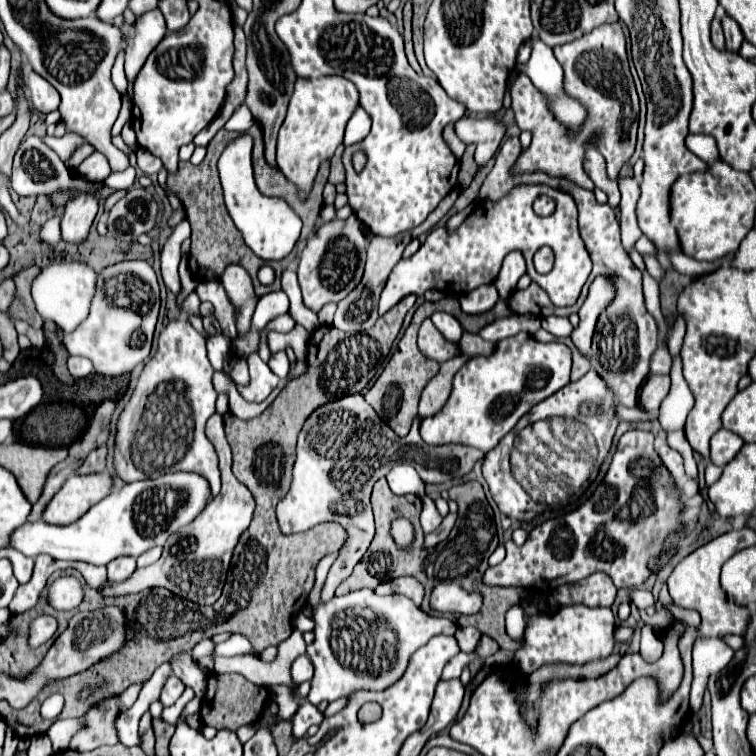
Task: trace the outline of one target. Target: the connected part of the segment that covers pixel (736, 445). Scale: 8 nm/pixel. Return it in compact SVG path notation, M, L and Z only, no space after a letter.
M720 428L710 440L710 456L708 456L708 460L712 464L716 464L716 466L724 466L740 452L742 446L744 446L744 440L740 436L736 436L730 430Z

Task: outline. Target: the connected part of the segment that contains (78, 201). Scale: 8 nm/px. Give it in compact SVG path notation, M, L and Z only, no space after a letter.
M82 192L70 204L66 204L62 214L62 240L66 242L82 242L88 236L88 230L99 210L96 194Z

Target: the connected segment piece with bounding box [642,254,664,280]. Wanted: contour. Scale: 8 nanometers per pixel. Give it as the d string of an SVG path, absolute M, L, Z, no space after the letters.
M642 254L642 258L644 258L644 264L646 264L646 270L648 270L652 276L656 276L656 280L662 280L664 270L662 270L658 258L654 258L654 256L650 256L650 254Z

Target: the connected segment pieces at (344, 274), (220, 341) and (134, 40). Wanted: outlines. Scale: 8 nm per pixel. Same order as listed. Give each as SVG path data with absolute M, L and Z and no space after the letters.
M352 214L346 220L326 222L306 240L306 246L300 252L298 260L298 282L306 306L318 312L326 302L340 302L356 288L364 272L366 238L360 228L360 220Z
M211 335L206 343L208 358L215 371L223 371L224 354L230 350L230 338L221 335Z
M154 8L152 12L144 12L134 22L134 34L128 36L126 46L126 78L132 84L138 70L146 62L146 56L158 46L158 42L166 36L166 22L162 12Z

